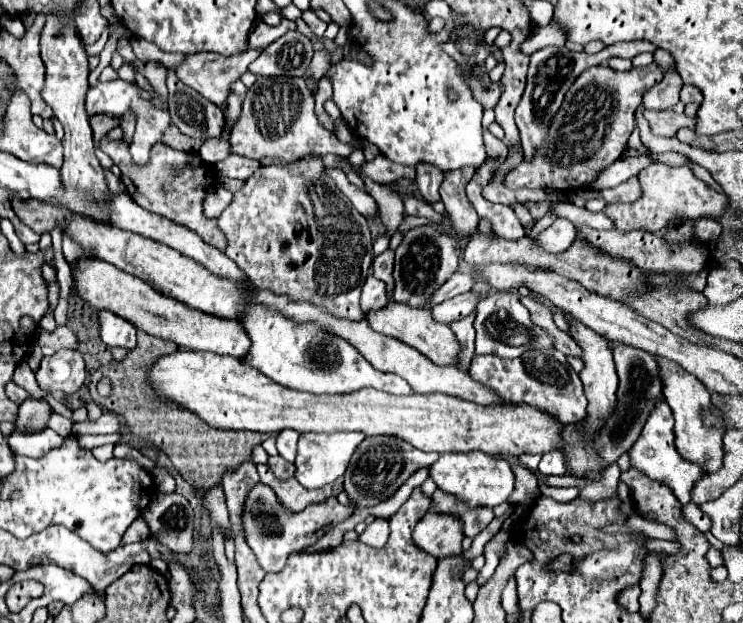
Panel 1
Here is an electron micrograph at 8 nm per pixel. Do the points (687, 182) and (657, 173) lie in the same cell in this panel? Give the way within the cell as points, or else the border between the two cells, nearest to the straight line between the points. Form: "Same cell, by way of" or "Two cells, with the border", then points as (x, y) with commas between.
Same cell, by way of (672, 182)

